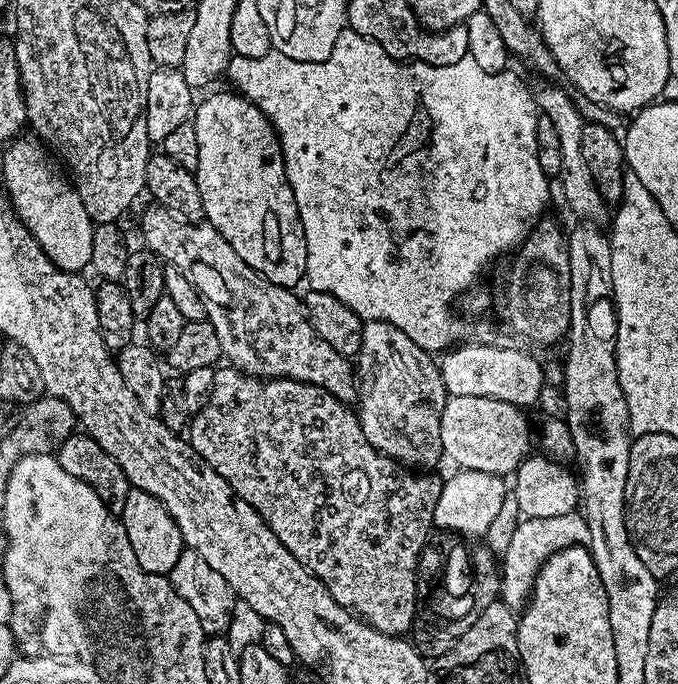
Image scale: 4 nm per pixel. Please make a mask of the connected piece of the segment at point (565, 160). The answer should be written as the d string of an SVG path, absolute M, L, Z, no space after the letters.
M544 82L541 84L541 88L537 87L534 92L536 108L543 116L550 118L550 123L553 124L554 130L558 134L558 146L562 158L562 166L558 173L560 192L564 195L569 210L574 215L580 216L576 218L584 222L603 222L604 219L604 221L607 221L610 216L609 205L606 203L603 194L598 190L598 186L594 186L594 178L590 178L590 170L582 159L582 142L580 139L585 121L576 108L576 101L571 95L568 97L569 89L567 87L564 87L565 89L559 88L559 83Z

